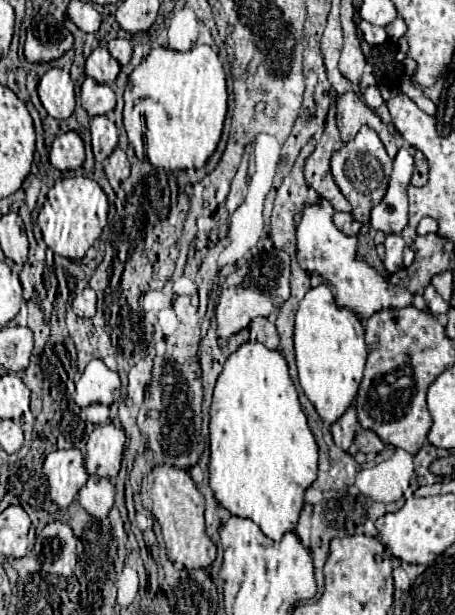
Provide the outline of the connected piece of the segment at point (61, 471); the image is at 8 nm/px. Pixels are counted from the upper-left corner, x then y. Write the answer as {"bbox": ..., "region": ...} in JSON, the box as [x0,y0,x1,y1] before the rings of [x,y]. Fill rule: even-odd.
{"bbox":[43,448,89,506],"region":[[[79,448],[51,452],[43,464],[43,472],[49,482],[49,494],[59,506],[71,504],[89,476],[85,470],[85,454]]]}

